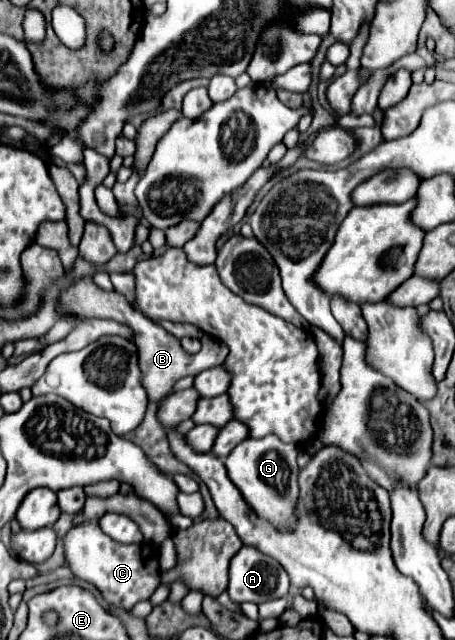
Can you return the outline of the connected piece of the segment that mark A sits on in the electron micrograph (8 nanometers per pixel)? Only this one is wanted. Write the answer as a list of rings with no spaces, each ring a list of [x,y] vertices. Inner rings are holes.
[[[243,545],[233,555],[233,559],[229,563],[229,587],[227,587],[227,593],[233,603],[241,605],[245,601],[251,601],[251,603],[259,605],[269,599],[285,597],[287,591],[289,591],[289,577],[285,573],[285,569],[275,559],[271,559],[269,555],[261,553],[255,547],[249,547],[249,545]]]

